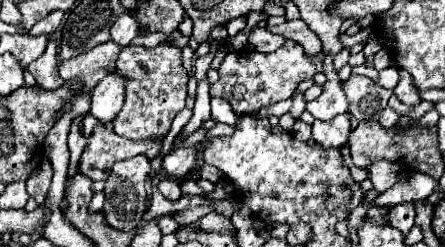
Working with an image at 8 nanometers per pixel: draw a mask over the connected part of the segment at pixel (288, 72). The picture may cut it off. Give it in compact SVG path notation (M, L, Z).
M287 39L273 53L259 53L253 49L233 51L229 53L219 69L219 81L211 85L211 97L221 97L231 103L237 115L255 113L261 107L269 107L277 101L289 99L295 93L295 87L303 79L311 79L315 73L323 71L323 53L315 57L307 57L303 47L291 39Z

